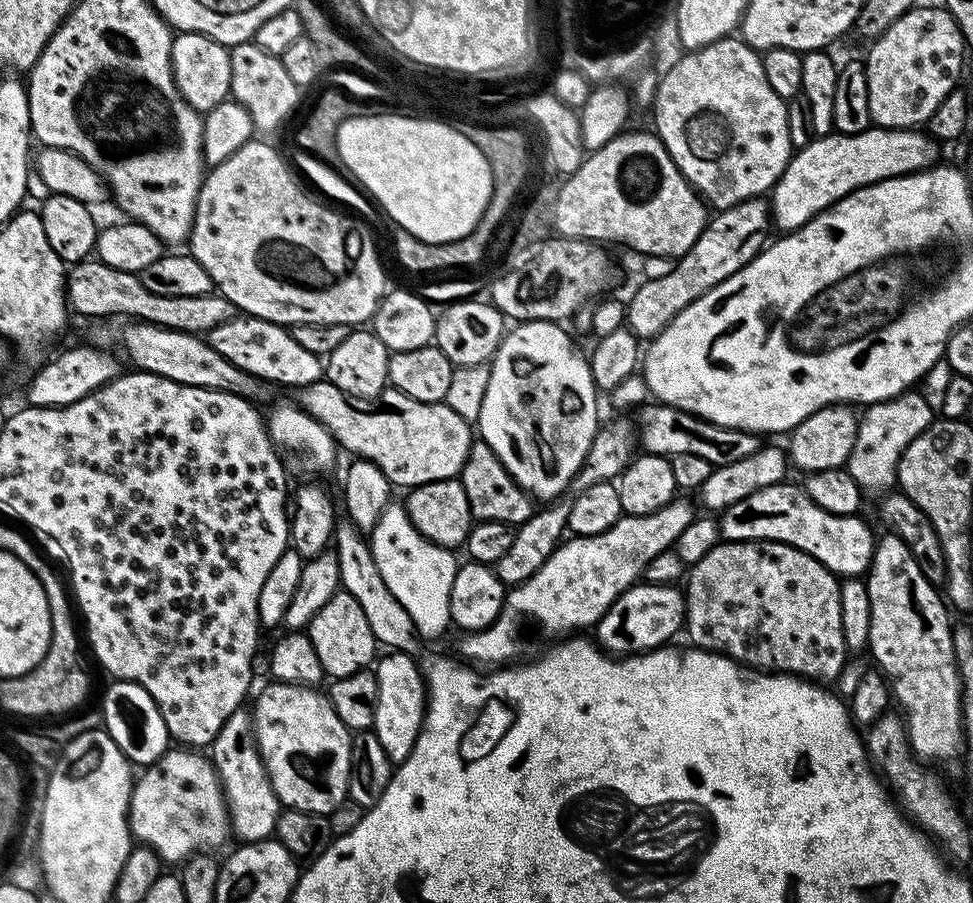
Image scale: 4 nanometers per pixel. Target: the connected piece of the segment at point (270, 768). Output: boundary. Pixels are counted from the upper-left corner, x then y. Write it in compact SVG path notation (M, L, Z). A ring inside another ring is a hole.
M268 682L256 696L254 711L254 739L260 761L268 772L268 780L281 805L303 812L327 816L333 812L348 795L350 758L352 757L353 733L344 725L334 710L332 701L323 691L307 684Z

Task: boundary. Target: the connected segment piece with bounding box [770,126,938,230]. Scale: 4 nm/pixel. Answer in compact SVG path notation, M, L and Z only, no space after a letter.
M869 126L864 132L853 136L839 134L824 134L821 140L812 140L804 149L797 151L784 173L776 181L770 192L770 208L774 220L784 227L784 230L795 230L803 226L812 217L832 207L844 196L849 196L856 189L866 184L877 184L879 180L888 180L892 176L909 176L911 172L922 172L931 169L937 163L937 141L931 135L923 136L920 130L911 128L878 128Z

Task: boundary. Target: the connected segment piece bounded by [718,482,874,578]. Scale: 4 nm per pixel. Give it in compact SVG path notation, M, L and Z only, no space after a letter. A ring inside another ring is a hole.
M789 482L768 484L762 490L734 502L723 509L718 527L725 541L774 540L778 544L788 544L813 556L822 566L840 578L860 578L868 571L872 562L874 535L859 520L859 515L836 516L818 507L804 490L797 489Z

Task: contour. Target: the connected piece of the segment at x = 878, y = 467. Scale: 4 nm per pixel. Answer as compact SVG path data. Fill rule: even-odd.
M915 392L905 393L895 400L880 401L869 405L859 419L855 444L848 456L846 470L862 486L872 488L888 486L895 481L900 456L908 448L908 444L918 437L934 421L934 412L929 402Z

